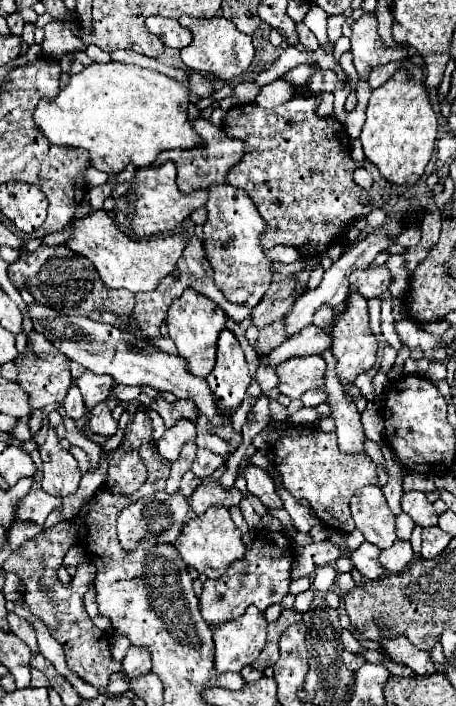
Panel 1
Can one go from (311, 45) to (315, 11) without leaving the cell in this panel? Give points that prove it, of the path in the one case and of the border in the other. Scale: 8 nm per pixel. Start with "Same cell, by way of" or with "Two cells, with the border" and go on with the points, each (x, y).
Two cells, with the border (303, 22), (314, 33), (319, 43), (319, 48)

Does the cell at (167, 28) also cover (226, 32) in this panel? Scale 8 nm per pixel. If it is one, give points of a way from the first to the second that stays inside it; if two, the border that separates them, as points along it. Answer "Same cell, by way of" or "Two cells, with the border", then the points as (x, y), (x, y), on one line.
Two cells, with the border (178, 20), (180, 25), (190, 29), (193, 35), (192, 42), (180, 50)

